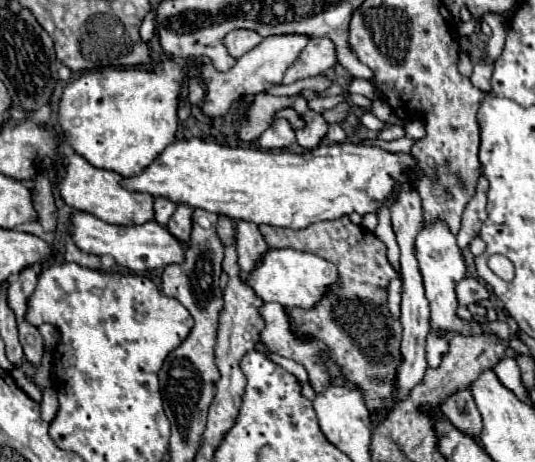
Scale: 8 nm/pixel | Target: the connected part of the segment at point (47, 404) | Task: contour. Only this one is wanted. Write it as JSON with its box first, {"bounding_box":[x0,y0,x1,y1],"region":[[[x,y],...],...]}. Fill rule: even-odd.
{"bounding_box":[40,388,58,422],"region":[[[46,388],[46,392],[42,392],[44,398],[40,402],[40,412],[42,412],[42,420],[44,422],[52,422],[56,418],[58,412],[58,396],[54,388]]]}

